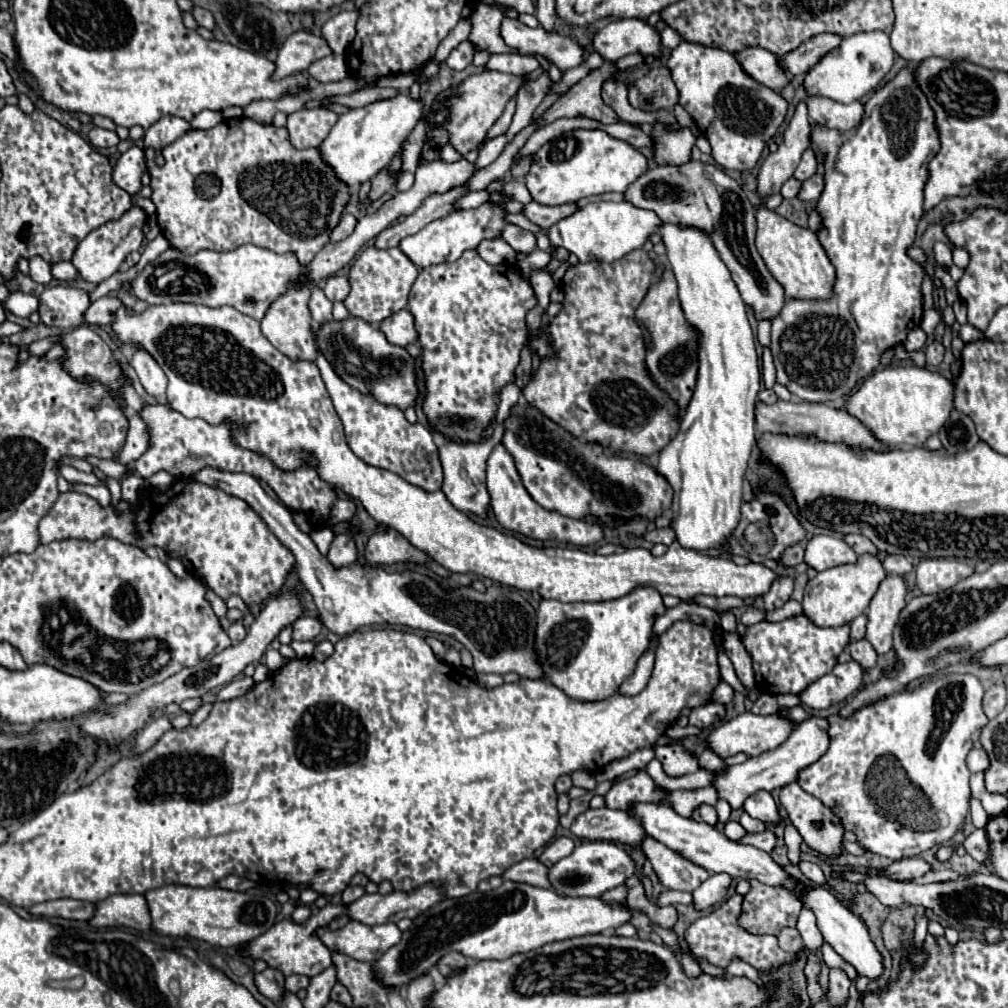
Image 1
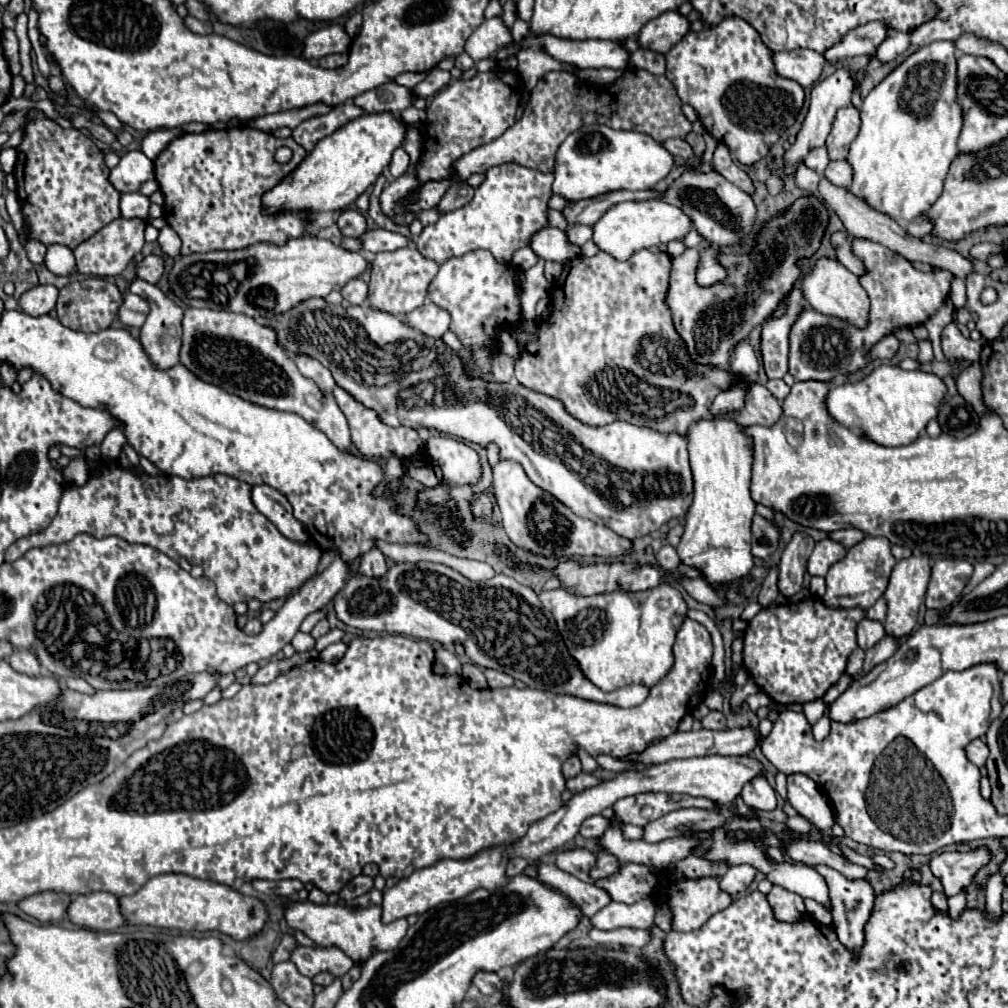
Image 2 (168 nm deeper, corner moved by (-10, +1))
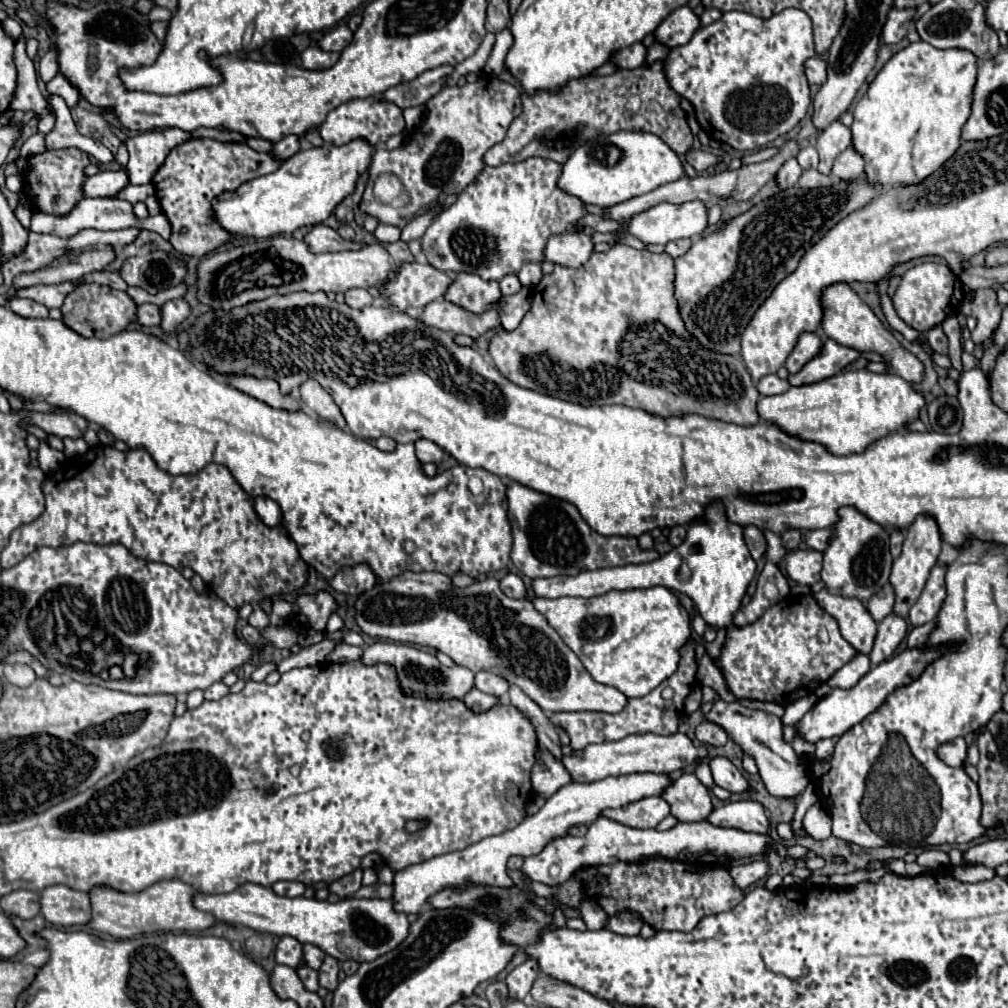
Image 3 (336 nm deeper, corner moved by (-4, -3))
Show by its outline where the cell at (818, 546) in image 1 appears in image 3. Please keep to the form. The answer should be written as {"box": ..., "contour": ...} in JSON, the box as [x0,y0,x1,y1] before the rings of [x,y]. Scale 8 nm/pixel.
{"box":[786,550,822,584],"contour":[[[796,550],[794,554],[786,554],[786,572],[792,580],[798,584],[816,584],[820,580],[820,570],[822,570],[822,552],[818,550]]]}

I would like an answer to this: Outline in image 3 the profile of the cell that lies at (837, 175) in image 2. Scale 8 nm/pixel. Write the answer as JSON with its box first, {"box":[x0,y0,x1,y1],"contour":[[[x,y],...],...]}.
{"box":[832,148,864,182],"contour":[[[846,148],[836,160],[834,160],[834,166],[832,166],[832,176],[842,180],[842,182],[854,182],[862,176],[864,172],[864,160],[860,154],[854,152],[854,148]]]}

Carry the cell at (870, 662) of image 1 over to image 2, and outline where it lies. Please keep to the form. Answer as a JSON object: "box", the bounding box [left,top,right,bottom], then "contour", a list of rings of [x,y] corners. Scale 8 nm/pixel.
{"box":[856,618,884,650],"contour":[[[862,618],[856,626],[856,638],[858,638],[858,646],[862,650],[868,650],[872,648],[880,638],[884,638],[884,626],[876,620],[870,620],[870,618]]]}

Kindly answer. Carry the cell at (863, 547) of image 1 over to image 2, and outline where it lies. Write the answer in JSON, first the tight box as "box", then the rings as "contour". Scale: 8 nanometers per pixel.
{"box":[828,528,864,548],"contour":[[[846,528],[846,530],[834,530],[834,532],[828,532],[828,538],[842,544],[844,548],[848,546],[854,546],[856,542],[860,542],[860,538],[864,538],[864,532],[856,530],[856,528]]]}

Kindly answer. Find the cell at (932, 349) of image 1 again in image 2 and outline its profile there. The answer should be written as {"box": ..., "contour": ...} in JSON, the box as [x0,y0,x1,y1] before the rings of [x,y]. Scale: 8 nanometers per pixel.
{"box":[942,322,986,362],"contour":[[[950,322],[944,330],[942,330],[942,350],[944,354],[950,358],[950,360],[956,360],[956,358],[964,358],[964,360],[970,360],[970,362],[976,362],[980,356],[980,350],[982,346],[986,344],[986,340],[974,341],[970,338],[964,338],[960,334],[960,330],[956,328],[954,322]]]}

